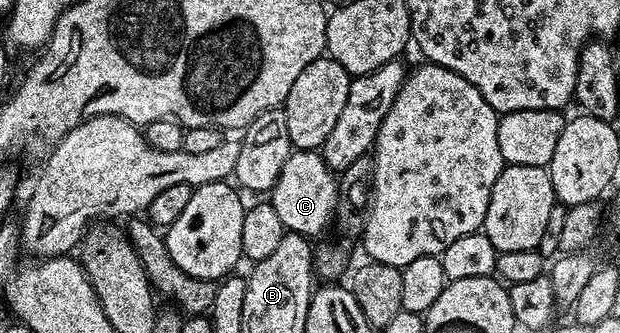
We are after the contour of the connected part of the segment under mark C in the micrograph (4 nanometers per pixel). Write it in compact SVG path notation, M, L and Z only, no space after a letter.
M294 150L278 174L278 182L270 193L270 203L282 218L285 229L309 238L316 238L333 223L338 201L338 180L326 166L323 155L316 150Z

